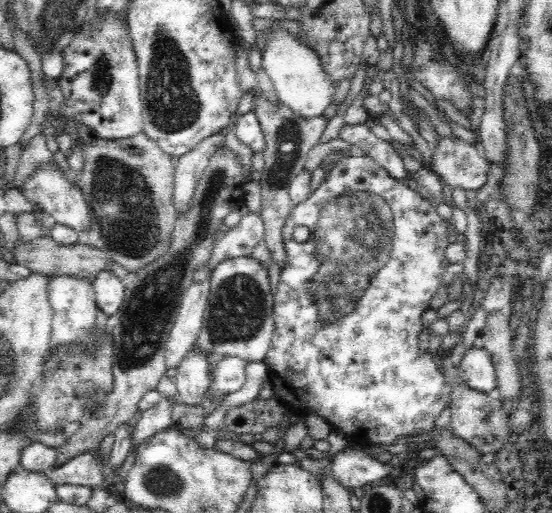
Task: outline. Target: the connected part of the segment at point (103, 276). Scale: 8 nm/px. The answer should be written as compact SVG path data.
M112 270L99 271L92 278L97 306L105 315L114 315L125 297L126 281L120 279Z

